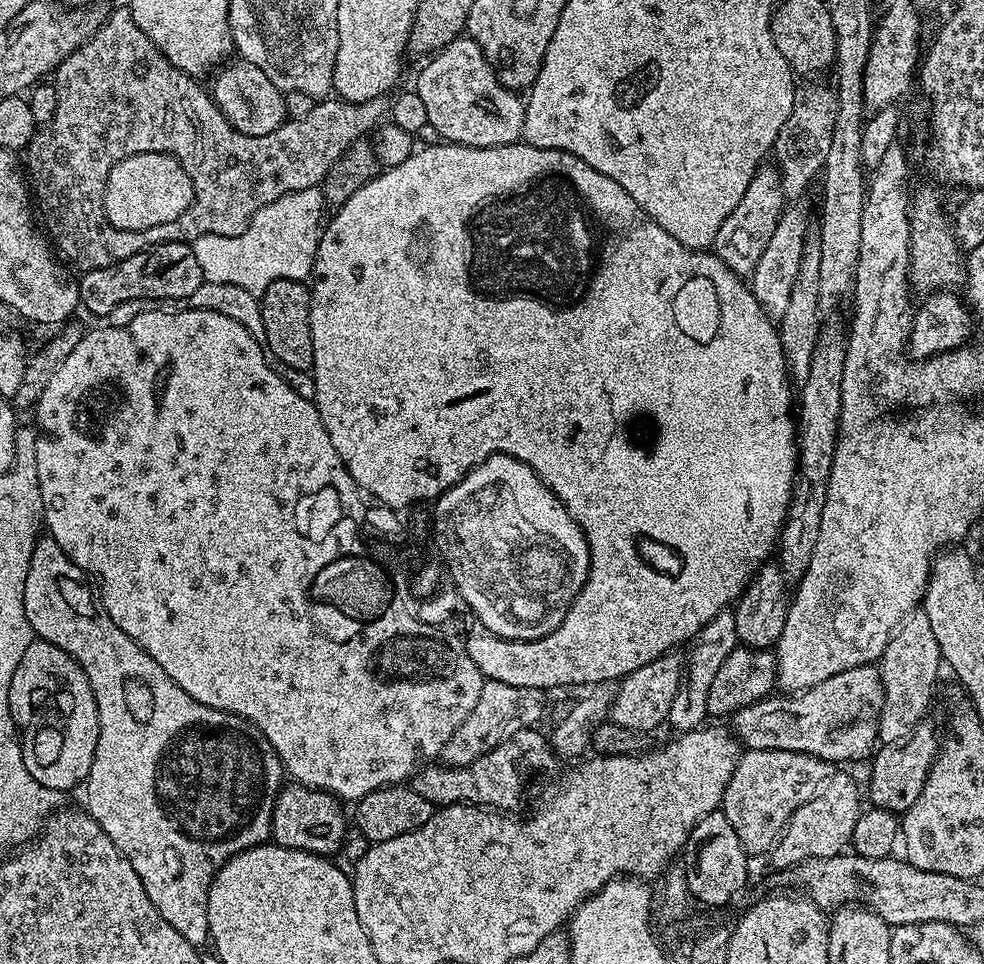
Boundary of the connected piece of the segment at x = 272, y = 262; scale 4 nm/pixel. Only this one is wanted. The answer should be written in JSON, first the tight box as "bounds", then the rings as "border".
{"bounds":[191,188,326,294],"border":[[[320,188],[291,192],[259,208],[242,234],[219,236],[216,230],[208,230],[197,236],[191,241],[194,258],[198,258],[205,280],[242,286],[242,290],[257,294],[264,292],[270,282],[307,281],[312,275],[316,245],[320,243],[324,208],[326,201]]]}

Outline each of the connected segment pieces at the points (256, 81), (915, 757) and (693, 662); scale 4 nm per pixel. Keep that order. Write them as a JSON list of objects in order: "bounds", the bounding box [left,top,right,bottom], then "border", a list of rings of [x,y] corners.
[{"bounds":[211,58,289,136],"border":[[[236,58],[225,63],[211,80],[212,101],[218,106],[218,110],[222,110],[226,122],[230,122],[230,126],[234,126],[234,130],[238,130],[243,136],[270,134],[289,119],[285,93],[280,92],[278,86],[274,86],[274,82],[270,82],[270,78],[266,78],[266,74],[258,70],[258,66]]]},{"bounds":[866,722,938,814],"border":[[[931,722],[919,724],[914,730],[914,734],[905,744],[889,744],[880,746],[875,749],[874,755],[871,757],[872,773],[868,776],[868,788],[866,784],[866,796],[870,801],[871,807],[881,808],[887,812],[903,814],[910,810],[910,806],[914,806],[914,802],[918,802],[918,794],[922,794],[922,786],[928,777],[928,769],[932,767],[936,761],[938,751],[938,736],[936,740],[936,728]]]},{"bounds":[666,610,738,734],"border":[[[728,610],[719,612],[696,633],[690,647],[692,647],[692,653],[689,654],[688,660],[686,656],[684,679],[678,694],[674,694],[674,702],[670,702],[670,714],[666,721],[667,727],[672,727],[673,733],[676,734],[692,732],[709,719],[706,697],[710,695],[710,685],[713,684],[714,677],[718,675],[722,662],[726,662],[726,658],[730,658],[730,654],[738,647],[735,615]]]}]

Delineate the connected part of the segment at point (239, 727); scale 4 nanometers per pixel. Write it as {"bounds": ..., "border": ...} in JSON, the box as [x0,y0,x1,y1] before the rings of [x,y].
{"bounds":[24,538,286,942],"border":[[[50,538],[37,539],[36,548],[32,551],[32,557],[30,558],[30,570],[26,574],[26,586],[24,587],[24,609],[26,610],[26,618],[30,622],[33,633],[39,639],[50,642],[54,646],[61,648],[66,654],[70,654],[80,664],[80,668],[86,674],[86,678],[90,682],[90,690],[94,694],[96,699],[96,705],[98,706],[98,722],[100,723],[100,733],[98,734],[98,746],[94,750],[94,762],[90,766],[88,771],[88,778],[86,781],[86,789],[88,788],[88,805],[86,805],[86,811],[89,816],[93,816],[102,826],[102,830],[106,830],[106,834],[110,834],[110,842],[114,842],[114,846],[118,846],[118,850],[126,857],[130,862],[130,866],[134,866],[134,874],[138,874],[138,878],[142,878],[142,886],[146,890],[146,894],[150,898],[150,902],[154,902],[154,910],[158,910],[158,914],[162,914],[162,918],[166,918],[166,922],[170,922],[170,926],[174,926],[174,930],[178,930],[178,934],[182,934],[182,938],[191,940],[193,942],[200,942],[200,939],[205,939],[206,936],[206,894],[210,890],[214,878],[218,874],[220,868],[230,858],[234,858],[238,853],[246,851],[247,848],[254,848],[257,844],[265,843],[271,837],[272,834],[272,811],[274,810],[274,802],[278,798],[280,789],[286,780],[286,773],[284,771],[284,763],[278,758],[278,754],[270,746],[270,742],[265,736],[261,736],[255,728],[249,726],[241,717],[234,716],[230,712],[224,712],[221,708],[211,708],[206,706],[202,702],[198,702],[194,698],[190,698],[190,694],[186,694],[186,690],[182,690],[182,686],[178,686],[174,682],[174,678],[170,678],[170,674],[166,674],[166,670],[162,670],[162,666],[158,666],[158,662],[154,662],[154,658],[150,658],[150,654],[146,654],[141,650],[133,640],[125,634],[124,629],[119,628],[116,623],[112,621],[108,615],[102,615],[101,609],[98,607],[98,600],[95,595],[92,596],[88,592],[83,592],[84,584],[83,580],[86,579],[86,573],[83,568],[69,560],[67,554],[63,552]]]}

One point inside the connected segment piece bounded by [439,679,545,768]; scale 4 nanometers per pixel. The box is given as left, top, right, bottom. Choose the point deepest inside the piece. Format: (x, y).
(502, 710)

